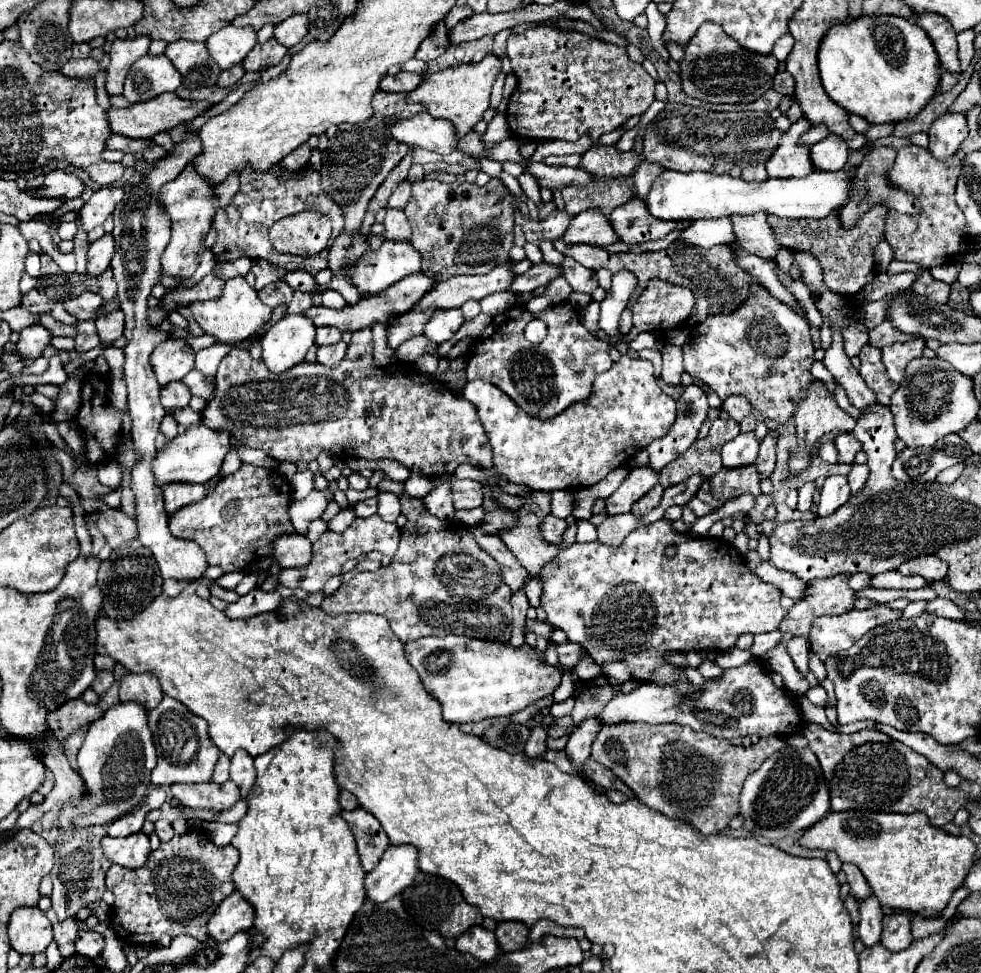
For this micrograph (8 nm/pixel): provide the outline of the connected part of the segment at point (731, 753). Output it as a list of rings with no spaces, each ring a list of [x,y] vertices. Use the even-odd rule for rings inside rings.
[[[621,723],[603,725],[593,741],[593,747],[597,745],[605,749],[605,757],[599,763],[633,789],[643,805],[667,817],[693,823],[703,835],[709,835],[727,829],[739,811],[739,795],[747,775],[757,771],[775,751],[783,749],[785,739],[777,735],[765,737],[747,749],[683,725]]]

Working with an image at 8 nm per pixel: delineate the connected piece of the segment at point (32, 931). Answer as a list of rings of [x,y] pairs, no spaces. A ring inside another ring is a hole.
[[[19,907],[9,921],[11,947],[21,955],[37,955],[53,941],[51,921],[39,907]]]

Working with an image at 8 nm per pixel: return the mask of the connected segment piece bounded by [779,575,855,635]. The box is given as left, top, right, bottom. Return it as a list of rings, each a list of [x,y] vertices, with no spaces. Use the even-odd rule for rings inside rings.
[[[835,575],[827,579],[815,579],[809,583],[807,597],[797,601],[785,615],[779,629],[791,635],[809,635],[815,617],[843,615],[855,603],[855,591],[847,585],[849,575]]]

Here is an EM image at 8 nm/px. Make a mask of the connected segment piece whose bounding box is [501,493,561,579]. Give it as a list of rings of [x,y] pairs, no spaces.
[[[533,493],[533,495],[527,495],[525,501],[527,505],[517,511],[519,525],[511,531],[501,531],[501,539],[509,547],[509,551],[521,561],[521,565],[529,571],[529,575],[539,579],[541,567],[551,563],[561,549],[543,541],[539,535],[543,515],[551,513],[549,495]]]

